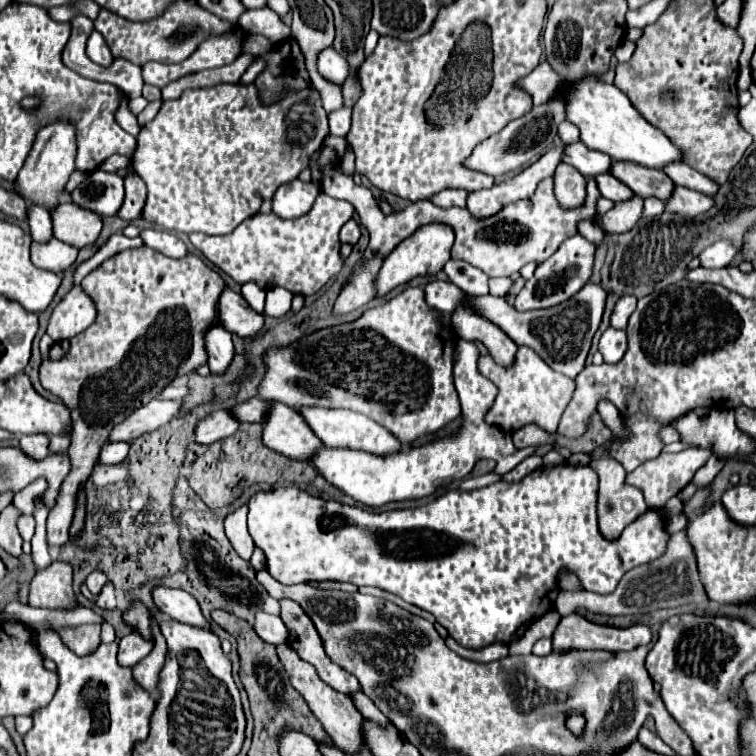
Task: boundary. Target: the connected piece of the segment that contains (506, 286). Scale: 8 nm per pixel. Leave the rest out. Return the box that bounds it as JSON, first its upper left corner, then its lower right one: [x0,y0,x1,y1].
[490,278,512,296]

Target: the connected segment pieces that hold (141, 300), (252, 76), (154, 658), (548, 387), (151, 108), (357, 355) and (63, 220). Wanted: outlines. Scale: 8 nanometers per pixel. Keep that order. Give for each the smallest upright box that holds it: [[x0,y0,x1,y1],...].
[[40,246,222,548],[242,56,266,84],[132,620,166,696],[480,346,576,434],[138,102,162,126],[258,286,460,446],[50,202,102,248]]

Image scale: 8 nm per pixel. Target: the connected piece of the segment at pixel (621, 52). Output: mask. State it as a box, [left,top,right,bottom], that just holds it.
[614,40,634,62]

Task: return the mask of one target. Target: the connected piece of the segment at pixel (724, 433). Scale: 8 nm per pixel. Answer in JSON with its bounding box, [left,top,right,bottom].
[672,408,754,458]

